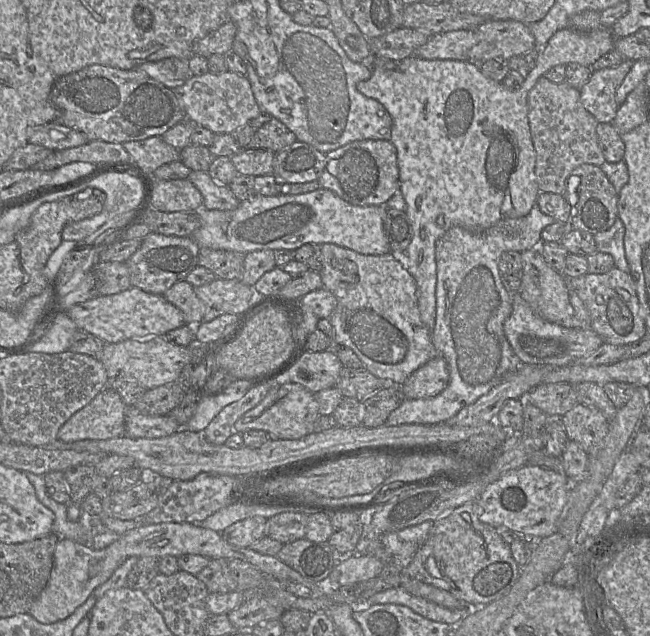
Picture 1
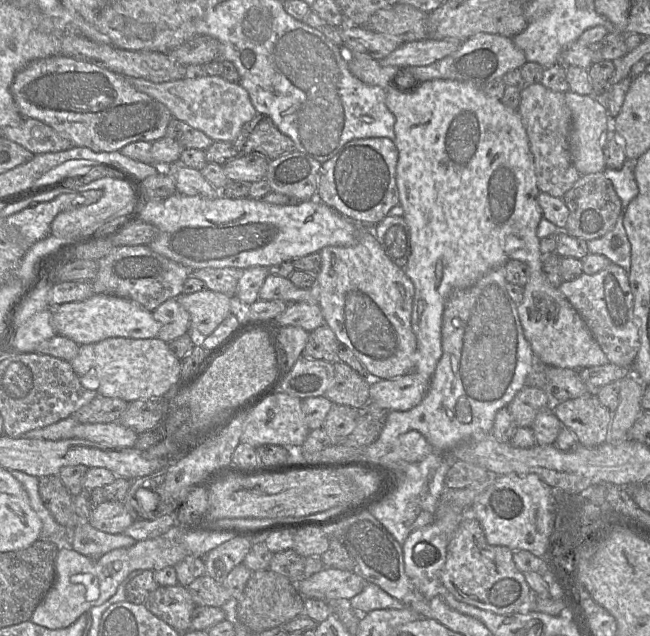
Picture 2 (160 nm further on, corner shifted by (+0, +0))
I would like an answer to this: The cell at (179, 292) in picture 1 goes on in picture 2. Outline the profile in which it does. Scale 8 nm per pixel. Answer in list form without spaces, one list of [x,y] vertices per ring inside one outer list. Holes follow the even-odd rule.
[[[176,298],[160,304],[152,314],[161,325],[157,338],[166,343],[190,331],[190,315]]]

